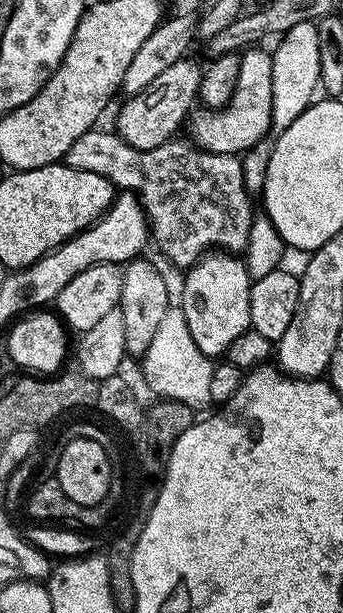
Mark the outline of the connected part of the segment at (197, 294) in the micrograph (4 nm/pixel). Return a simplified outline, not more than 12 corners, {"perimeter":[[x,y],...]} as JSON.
{"perimeter":[[208,253],[186,275],[181,306],[207,357],[251,326],[247,264]]}

